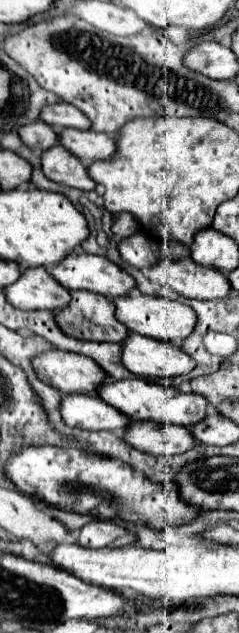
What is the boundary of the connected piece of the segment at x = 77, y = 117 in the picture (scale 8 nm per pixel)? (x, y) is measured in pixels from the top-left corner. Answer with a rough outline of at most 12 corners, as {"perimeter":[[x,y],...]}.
{"perimeter":[[70,103],[42,109],[54,127],[90,129],[92,121]]}

